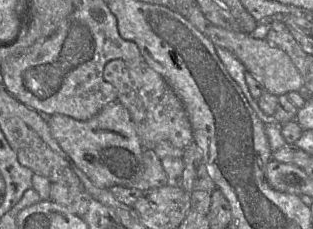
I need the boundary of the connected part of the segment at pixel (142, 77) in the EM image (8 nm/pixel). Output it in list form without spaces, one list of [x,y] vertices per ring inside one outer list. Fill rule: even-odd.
[[[144,60],[141,62],[109,61],[103,69],[104,81],[112,84],[117,91],[117,101],[130,113],[142,145],[145,149],[153,147],[161,141],[169,141],[174,147],[185,149],[193,142],[193,132],[185,107],[164,78],[153,70]]]

